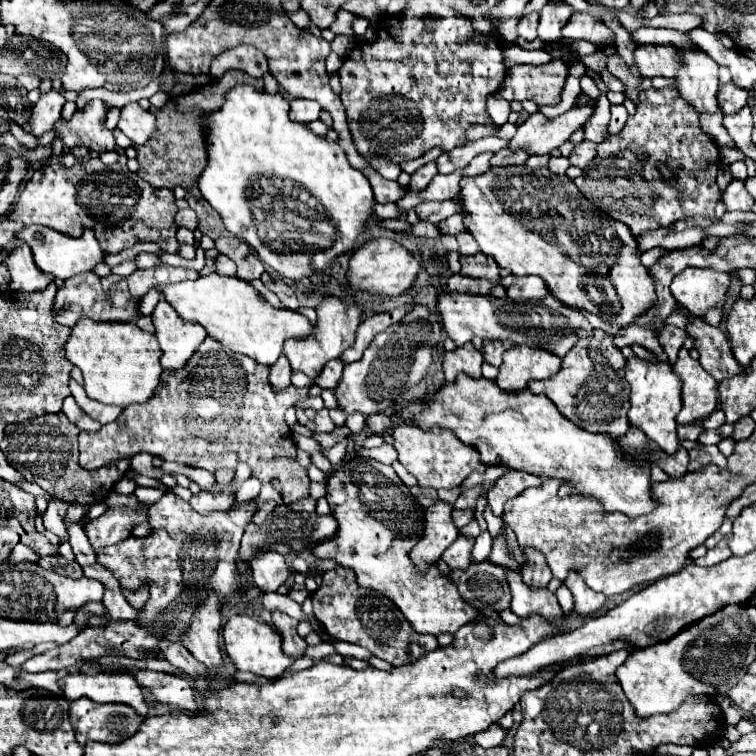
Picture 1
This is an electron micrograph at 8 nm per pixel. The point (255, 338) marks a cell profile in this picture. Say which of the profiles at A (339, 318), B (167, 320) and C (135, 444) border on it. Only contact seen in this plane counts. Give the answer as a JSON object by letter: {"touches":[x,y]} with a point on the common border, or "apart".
{"A":{"touches":[297,338]},"B":{"touches":[183,317]},"C":{"touches":[250,357]}}

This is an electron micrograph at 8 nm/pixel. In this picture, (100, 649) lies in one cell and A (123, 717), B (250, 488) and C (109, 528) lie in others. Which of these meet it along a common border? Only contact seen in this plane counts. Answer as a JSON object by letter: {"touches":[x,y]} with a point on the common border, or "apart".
{"A":"apart","B":{"touches":[244,502]},"C":{"touches":[113,544]}}

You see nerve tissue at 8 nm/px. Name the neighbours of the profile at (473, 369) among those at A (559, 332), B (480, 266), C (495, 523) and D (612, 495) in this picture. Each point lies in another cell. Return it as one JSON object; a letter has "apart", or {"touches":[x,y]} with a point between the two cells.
{"A":{"touches":[465,343]},"B":"apart","C":"apart","D":{"touches":[467,375]}}

